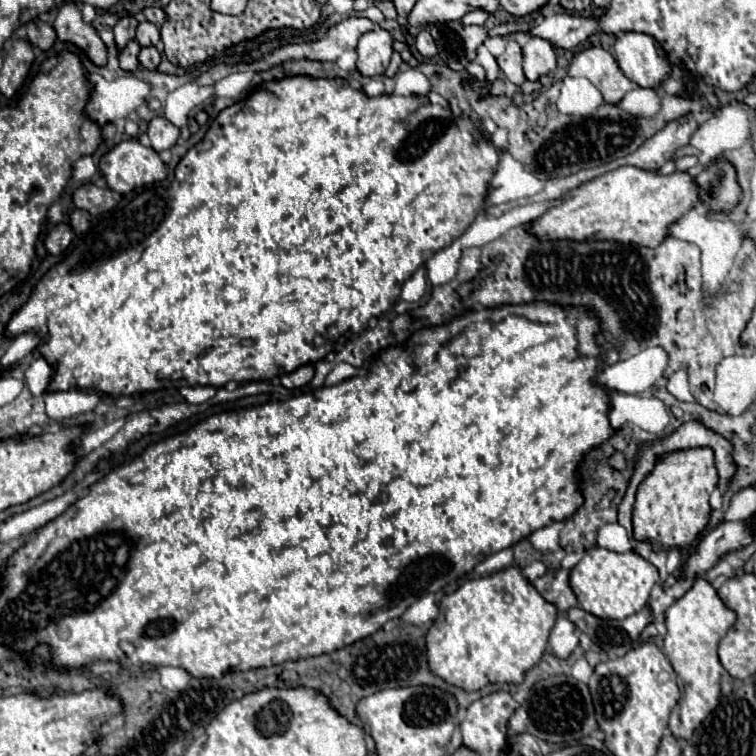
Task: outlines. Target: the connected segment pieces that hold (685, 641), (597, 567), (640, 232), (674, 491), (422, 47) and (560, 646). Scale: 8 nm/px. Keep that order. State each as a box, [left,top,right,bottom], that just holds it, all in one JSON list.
[[663,577,735,739],[571,547,659,619],[531,167,699,247],[633,449,719,551],[415,31,437,57],[549,617,581,659]]

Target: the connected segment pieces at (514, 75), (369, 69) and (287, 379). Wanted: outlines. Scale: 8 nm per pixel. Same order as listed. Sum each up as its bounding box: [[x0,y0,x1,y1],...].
[[497,35,525,85],[357,27,393,77],[281,367,307,389]]

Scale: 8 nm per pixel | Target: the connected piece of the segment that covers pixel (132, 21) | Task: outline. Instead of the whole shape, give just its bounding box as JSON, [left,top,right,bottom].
[113,13,137,49]

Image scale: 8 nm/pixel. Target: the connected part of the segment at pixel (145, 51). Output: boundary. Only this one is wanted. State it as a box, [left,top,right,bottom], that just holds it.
[139,47,161,69]

